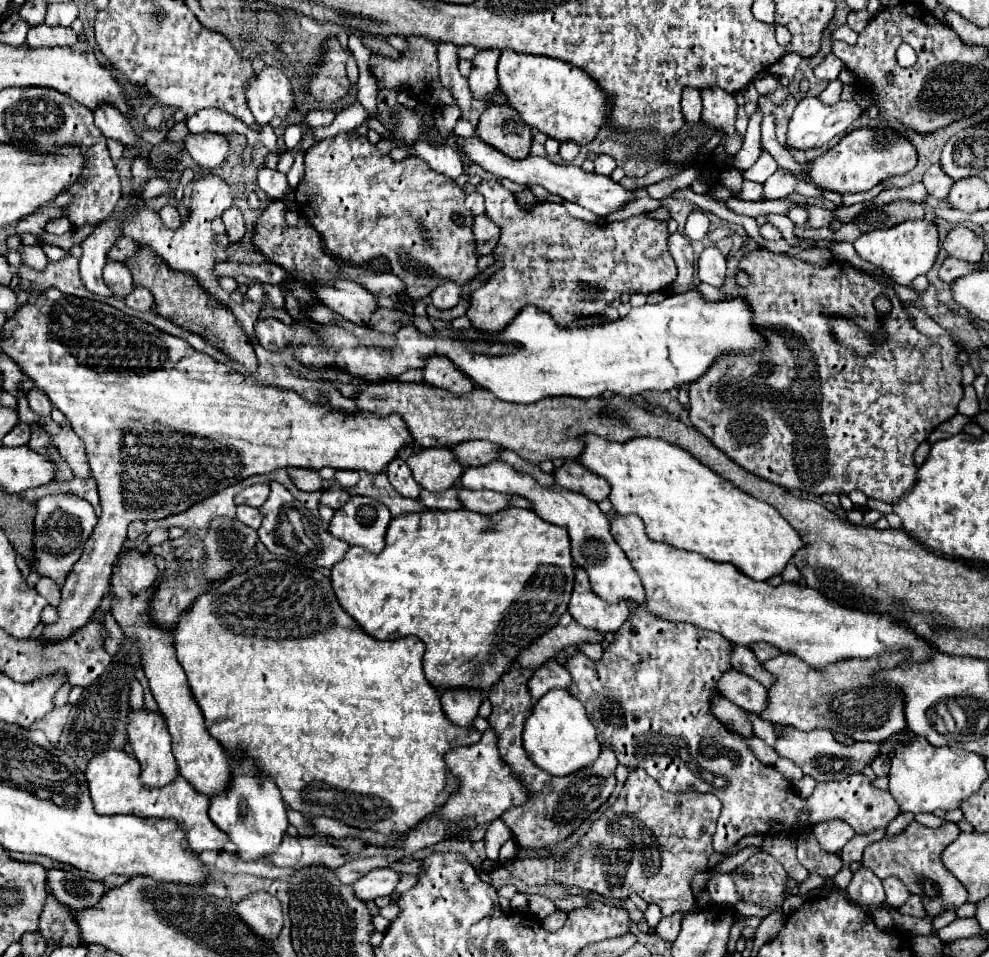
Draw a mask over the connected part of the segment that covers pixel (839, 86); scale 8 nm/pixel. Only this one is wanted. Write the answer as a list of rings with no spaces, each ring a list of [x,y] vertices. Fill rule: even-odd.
[[[835,78],[835,80],[829,82],[829,86],[823,90],[823,94],[821,94],[819,98],[821,98],[825,104],[833,104],[835,100],[839,100],[841,90],[843,90],[843,82],[841,82],[839,78]]]

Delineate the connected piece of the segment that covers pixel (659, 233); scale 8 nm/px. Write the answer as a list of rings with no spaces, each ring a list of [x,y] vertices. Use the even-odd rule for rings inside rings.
[[[499,180],[481,182],[477,186],[477,192],[483,192],[485,196],[485,214],[501,226],[501,240],[495,248],[495,254],[497,260],[503,262],[503,268],[497,270],[489,278],[489,282],[477,288],[471,296],[467,318],[471,320],[471,326],[479,330],[495,332],[505,328],[513,320],[513,316],[527,304],[543,308],[551,314],[551,318],[555,318],[555,322],[559,322],[561,326],[569,326],[573,320],[591,316],[591,312],[597,312],[597,306],[605,308],[623,294],[651,294],[667,290],[677,278],[677,266],[667,248],[669,232],[665,222],[657,222],[639,214],[623,222],[591,224],[569,216],[563,204],[553,202],[539,202],[525,210],[519,208],[515,196],[507,188],[503,188]]]

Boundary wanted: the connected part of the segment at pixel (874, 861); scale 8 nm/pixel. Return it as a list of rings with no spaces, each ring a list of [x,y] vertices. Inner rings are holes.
[[[911,822],[903,832],[891,838],[885,836],[883,840],[869,844],[863,852],[863,866],[871,868],[881,880],[889,876],[899,878],[909,888],[909,892],[921,896],[927,914],[937,916],[949,908],[959,908],[967,902],[967,890],[951,872],[947,872],[941,862],[943,850],[959,836],[959,832],[961,830],[957,828],[957,824],[951,822],[941,824],[939,828],[927,828],[919,822]]]

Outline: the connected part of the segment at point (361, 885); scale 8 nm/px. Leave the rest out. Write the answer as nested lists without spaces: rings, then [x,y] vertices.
[[[377,868],[365,874],[361,880],[357,880],[353,888],[359,900],[369,902],[379,896],[391,896],[397,882],[399,882],[399,872],[395,872],[393,868]]]

